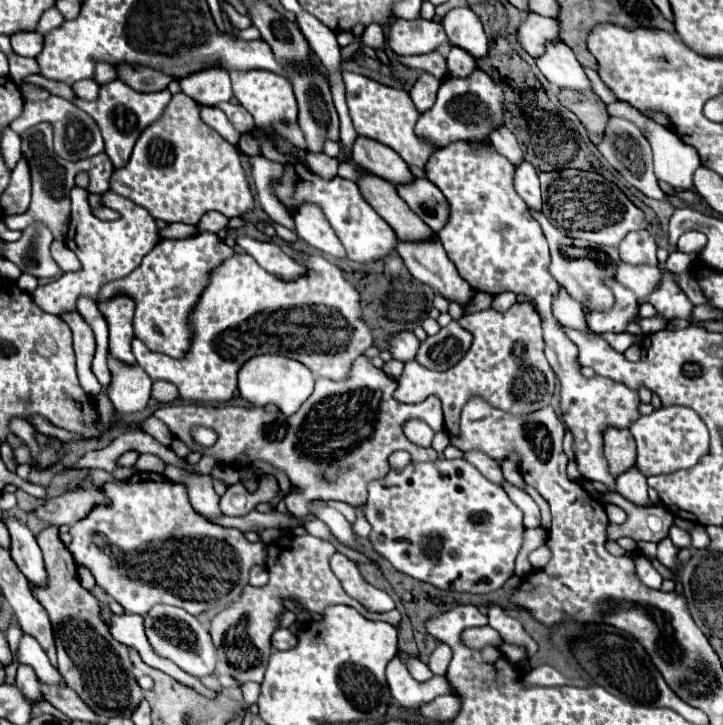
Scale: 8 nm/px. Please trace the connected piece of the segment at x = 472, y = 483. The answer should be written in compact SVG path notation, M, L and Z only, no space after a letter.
M439 458L435 462L411 462L401 472L389 470L383 480L369 484L365 516L373 526L371 544L381 556L385 556L399 572L447 592L489 594L499 590L503 582L513 576L515 556L523 540L521 510L509 500L501 486L483 478L483 474L467 460Z

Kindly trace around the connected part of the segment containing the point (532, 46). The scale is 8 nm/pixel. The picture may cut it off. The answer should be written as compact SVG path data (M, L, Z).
M527 14L519 26L519 42L533 56L539 58L547 48L547 42L559 42L559 20L543 18L539 14Z

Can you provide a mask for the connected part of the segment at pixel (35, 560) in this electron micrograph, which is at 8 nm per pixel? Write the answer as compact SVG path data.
M7 518L5 526L9 528L11 534L11 556L17 568L31 582L31 586L35 588L47 586L47 570L43 564L41 550L35 542L35 536L17 518Z

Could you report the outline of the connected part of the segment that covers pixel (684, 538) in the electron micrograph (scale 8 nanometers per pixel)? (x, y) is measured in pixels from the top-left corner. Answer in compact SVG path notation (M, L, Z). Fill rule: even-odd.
M673 526L673 528L671 528L671 540L673 540L673 544L675 544L677 548L691 548L691 550L693 550L691 536L689 536L685 530L677 528L677 526Z

